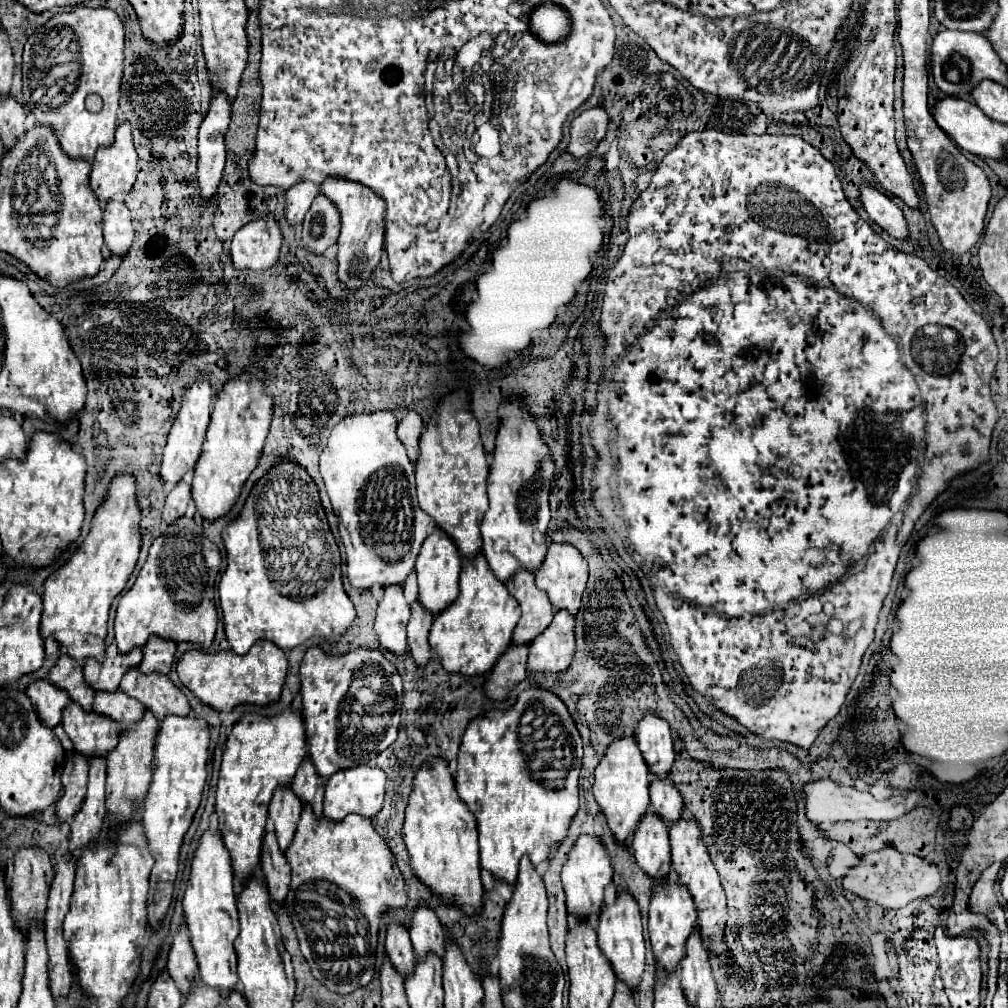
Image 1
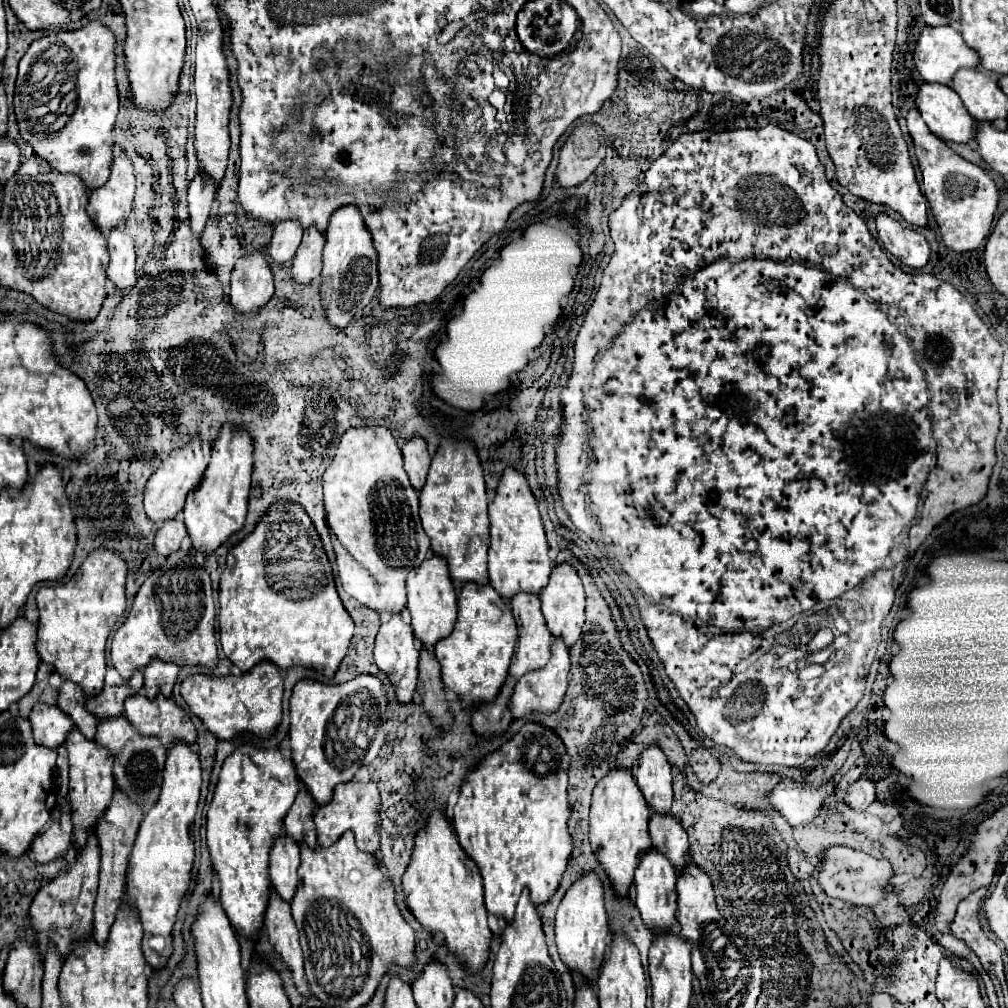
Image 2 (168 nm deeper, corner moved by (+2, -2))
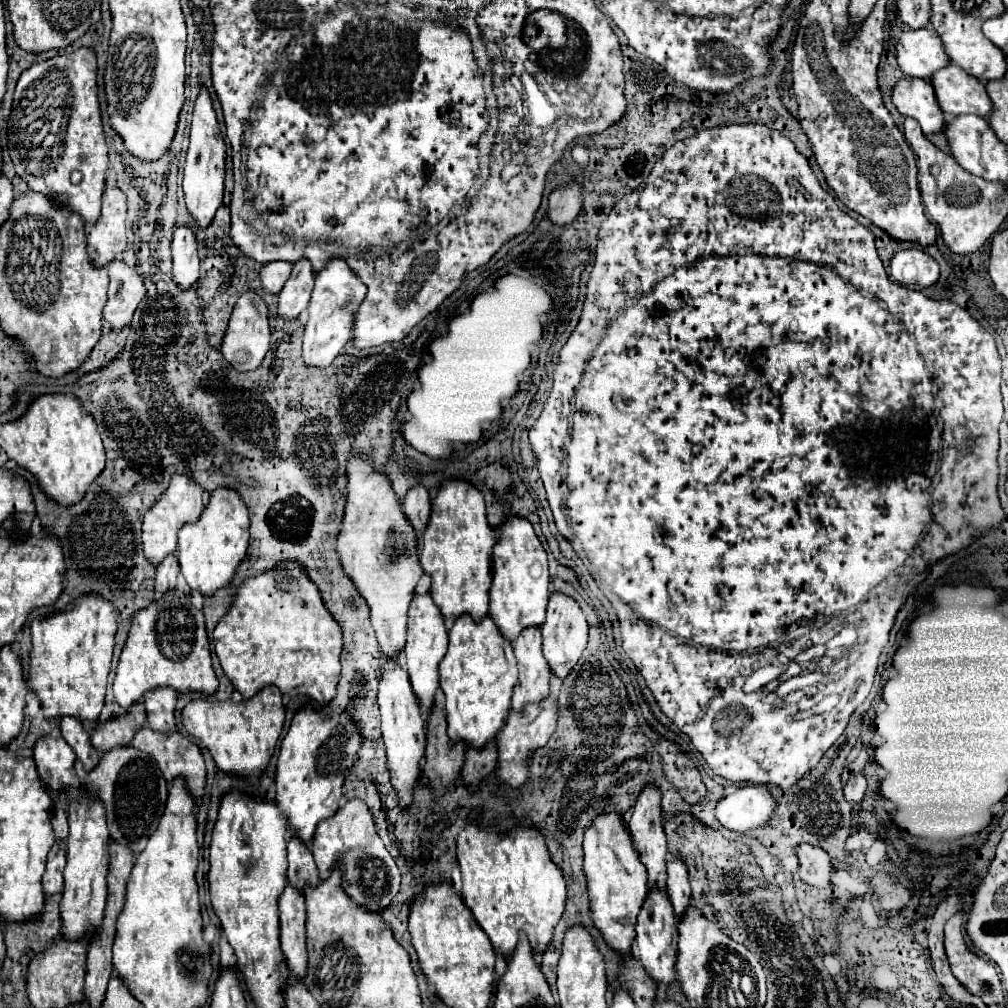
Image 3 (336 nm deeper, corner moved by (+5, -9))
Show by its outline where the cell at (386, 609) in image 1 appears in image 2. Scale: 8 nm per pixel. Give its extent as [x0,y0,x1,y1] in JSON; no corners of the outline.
[375,614,419,704]

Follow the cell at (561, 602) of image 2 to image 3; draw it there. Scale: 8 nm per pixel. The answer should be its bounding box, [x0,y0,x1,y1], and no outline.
[542,591,588,679]

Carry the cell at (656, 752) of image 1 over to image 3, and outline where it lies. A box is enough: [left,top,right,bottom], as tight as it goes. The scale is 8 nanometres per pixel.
[628,781,668,887]

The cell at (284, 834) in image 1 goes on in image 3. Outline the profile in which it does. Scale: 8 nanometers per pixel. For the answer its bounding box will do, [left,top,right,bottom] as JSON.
[280,881,306,977]

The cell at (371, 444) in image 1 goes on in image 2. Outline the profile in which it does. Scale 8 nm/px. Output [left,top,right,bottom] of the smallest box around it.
[323,426,429,614]

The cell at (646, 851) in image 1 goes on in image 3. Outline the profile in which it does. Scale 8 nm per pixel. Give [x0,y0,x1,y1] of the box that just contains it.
[636,887,678,983]

